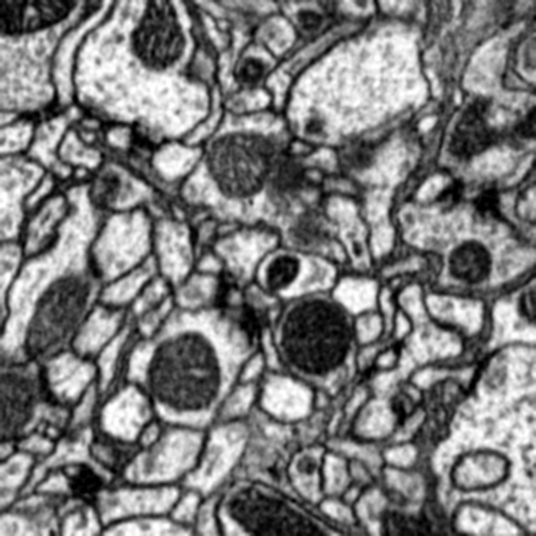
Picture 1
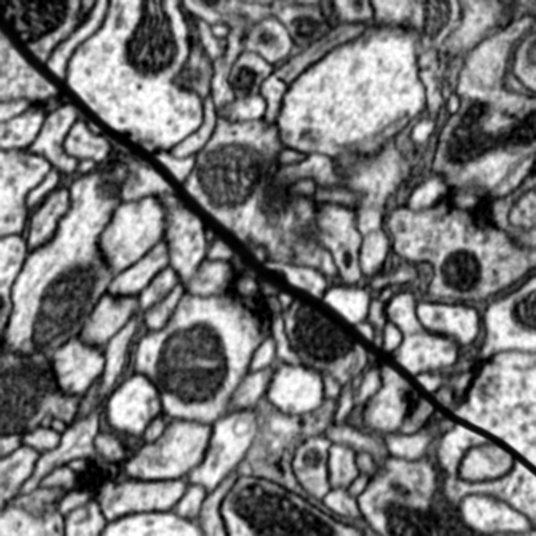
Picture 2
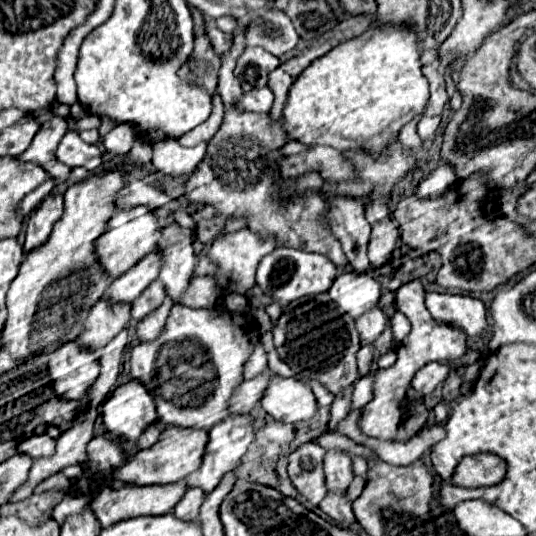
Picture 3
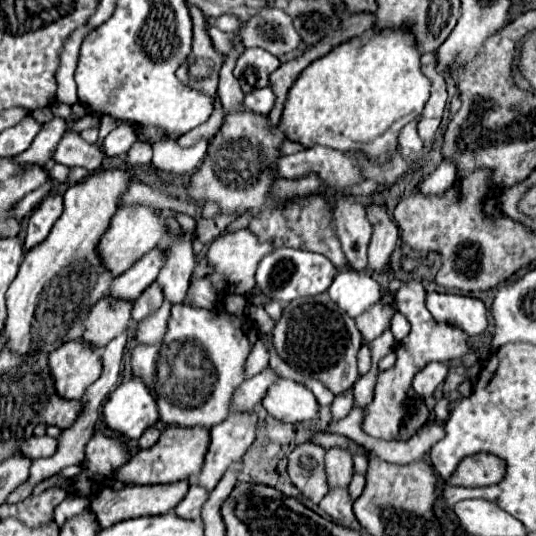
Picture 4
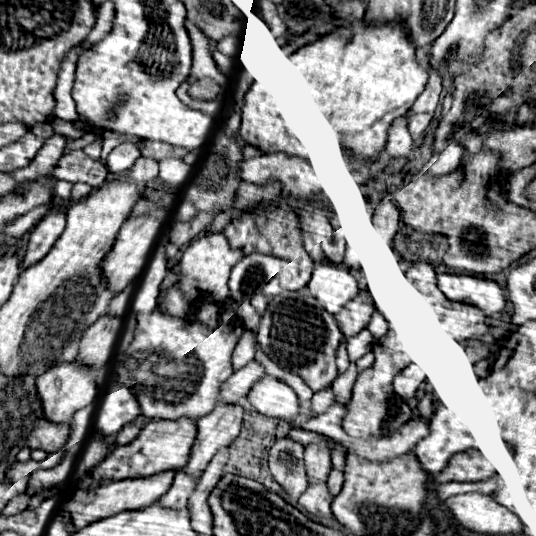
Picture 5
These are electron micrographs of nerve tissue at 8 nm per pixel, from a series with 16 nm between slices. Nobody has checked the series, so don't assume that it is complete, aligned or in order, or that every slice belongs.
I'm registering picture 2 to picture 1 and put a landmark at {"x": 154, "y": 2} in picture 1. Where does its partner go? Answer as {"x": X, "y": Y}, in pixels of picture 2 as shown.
{"x": 148, "y": 10}

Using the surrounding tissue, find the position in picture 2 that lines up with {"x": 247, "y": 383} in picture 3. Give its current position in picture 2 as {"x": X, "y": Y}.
{"x": 255, "y": 373}

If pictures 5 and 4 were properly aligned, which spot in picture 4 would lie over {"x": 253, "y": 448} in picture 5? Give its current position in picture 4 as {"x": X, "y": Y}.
{"x": 270, "y": 455}

